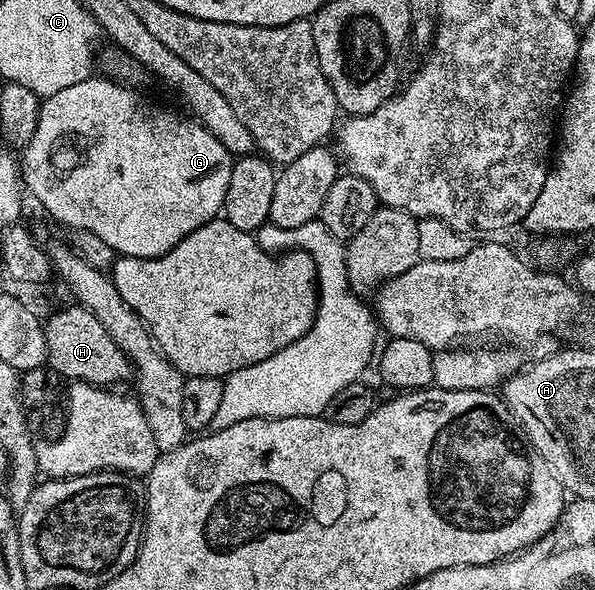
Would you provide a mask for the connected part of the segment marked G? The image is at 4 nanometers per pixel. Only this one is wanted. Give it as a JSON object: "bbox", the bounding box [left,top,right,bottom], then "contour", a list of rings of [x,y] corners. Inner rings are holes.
{"bbox":[21,75,233,257],"contour":[[[92,75],[81,83],[73,83],[73,87],[65,87],[65,91],[57,91],[57,95],[49,95],[42,98],[37,131],[22,146],[21,172],[23,183],[28,194],[31,193],[39,200],[39,205],[55,221],[68,225],[68,230],[80,233],[92,233],[97,235],[116,254],[124,257],[160,257],[165,255],[181,239],[185,239],[193,231],[197,231],[205,223],[216,220],[220,216],[225,191],[229,191],[229,175],[233,164],[233,154],[216,137],[208,131],[204,125],[199,124],[194,117],[186,112],[174,113],[163,105],[154,105],[146,101],[141,94],[127,83],[116,83],[106,75]]]}

